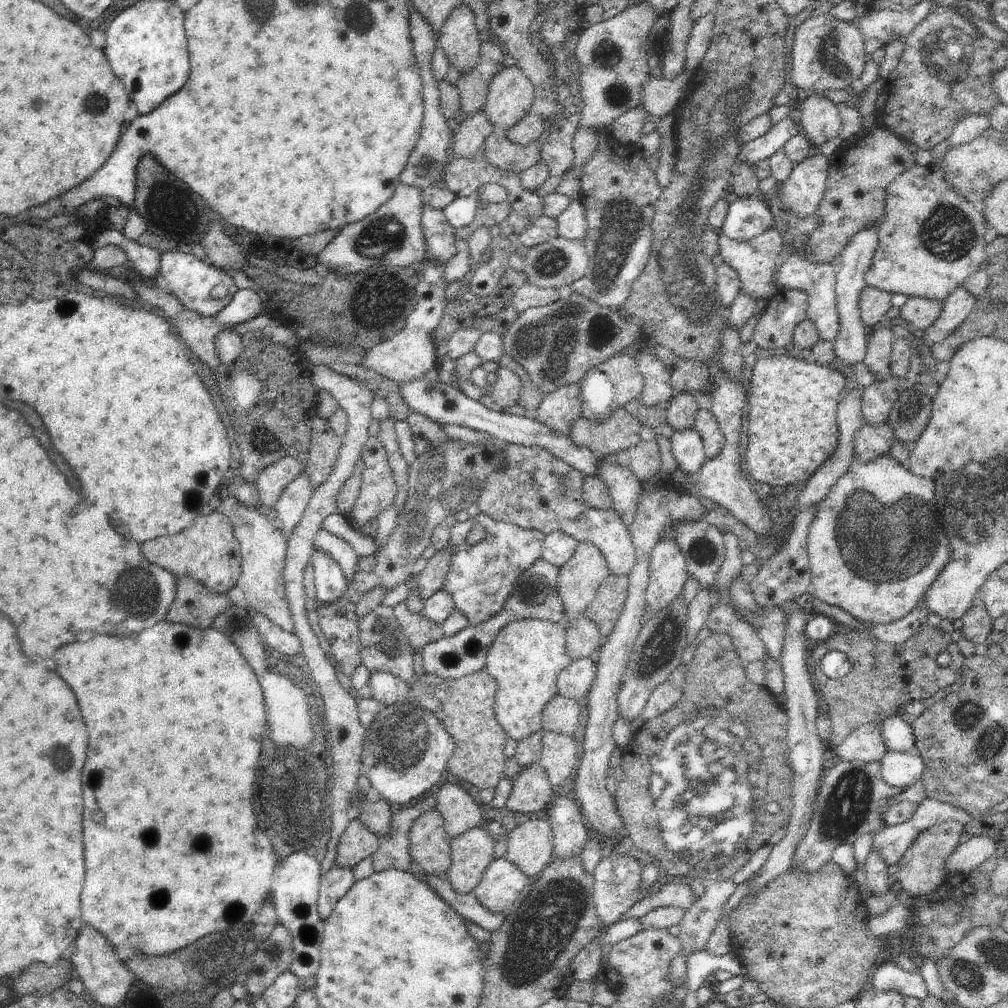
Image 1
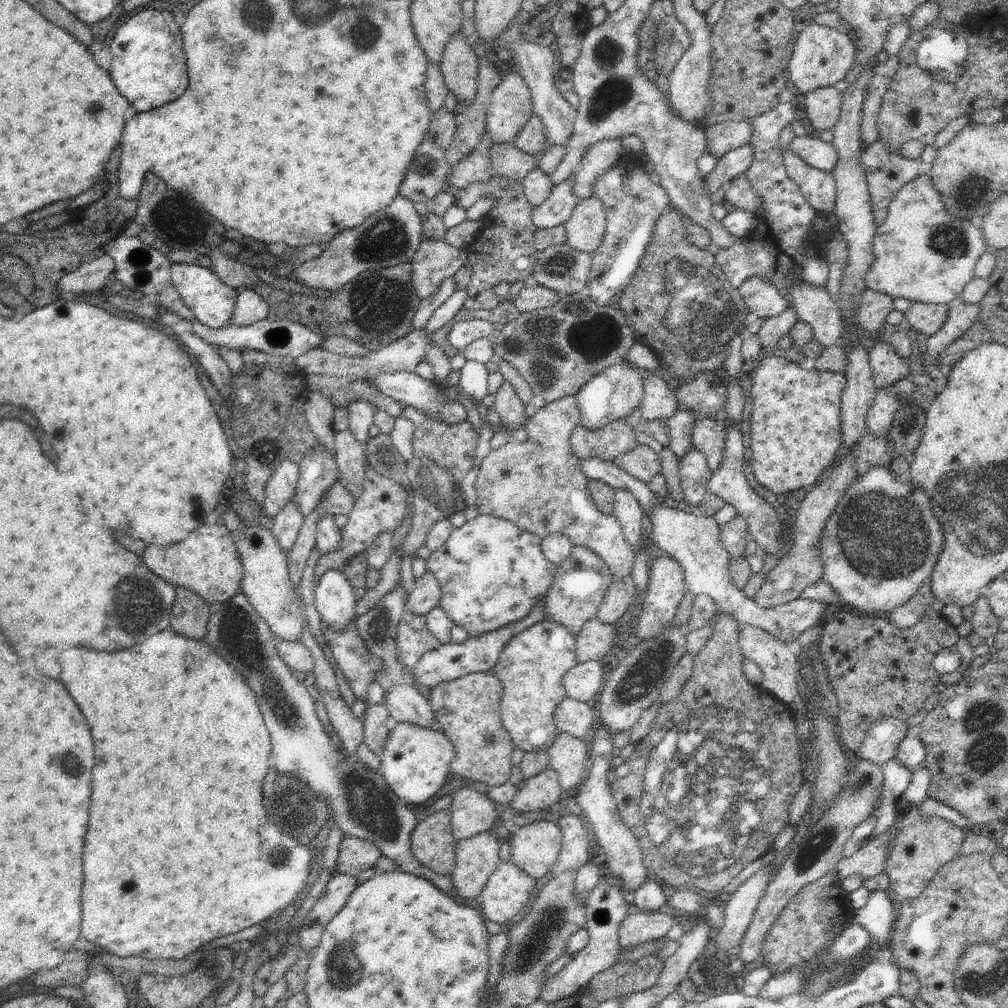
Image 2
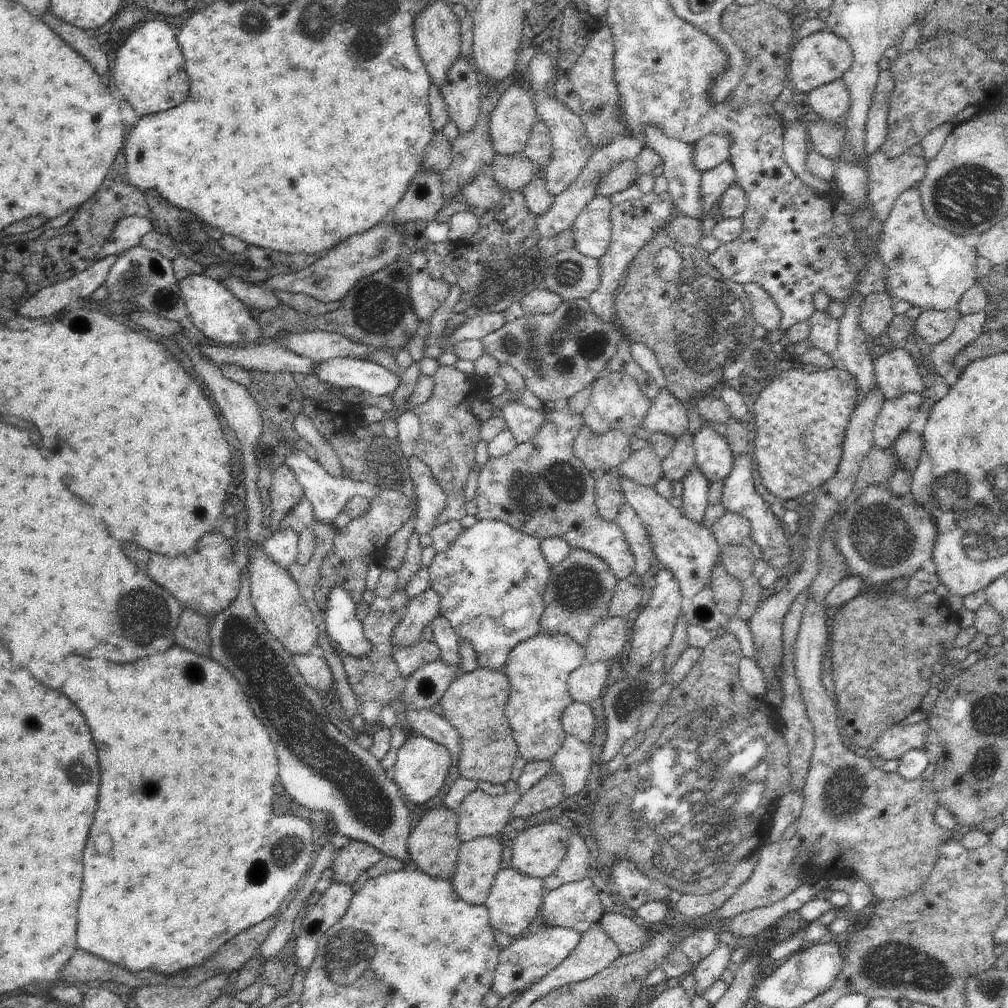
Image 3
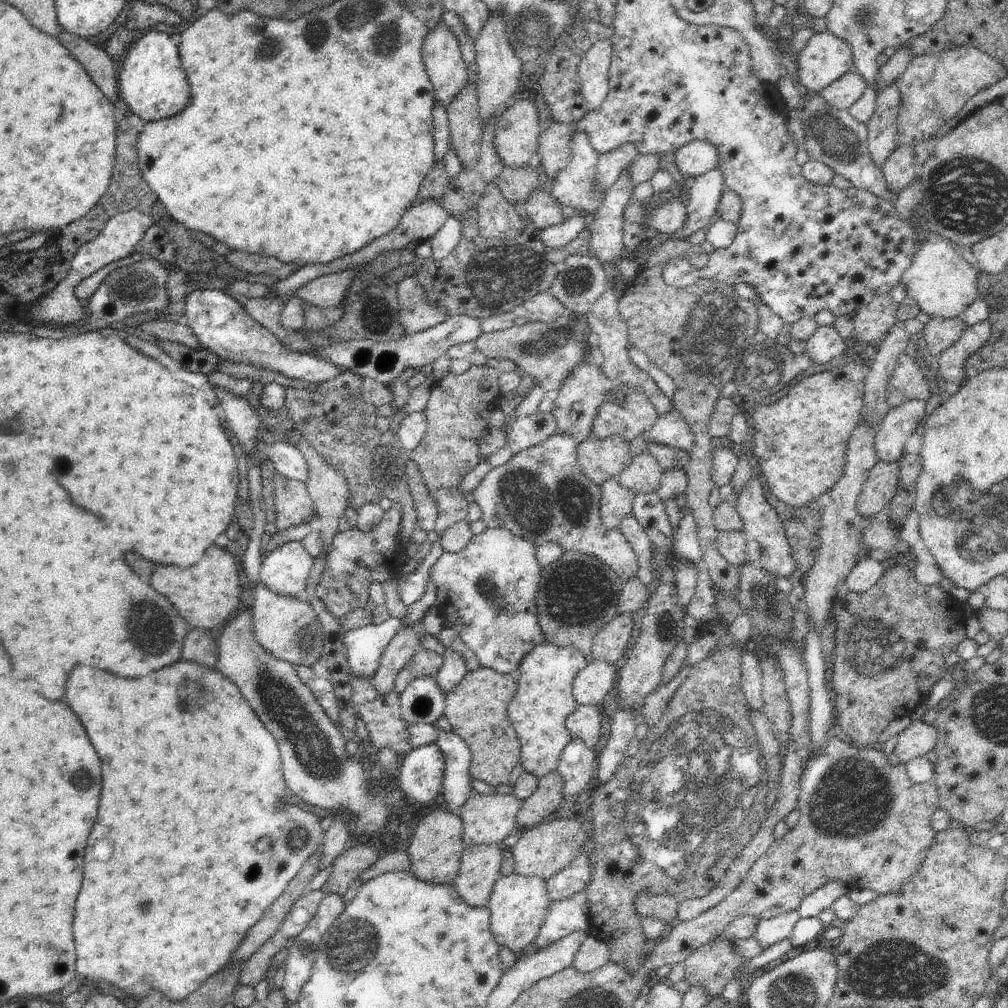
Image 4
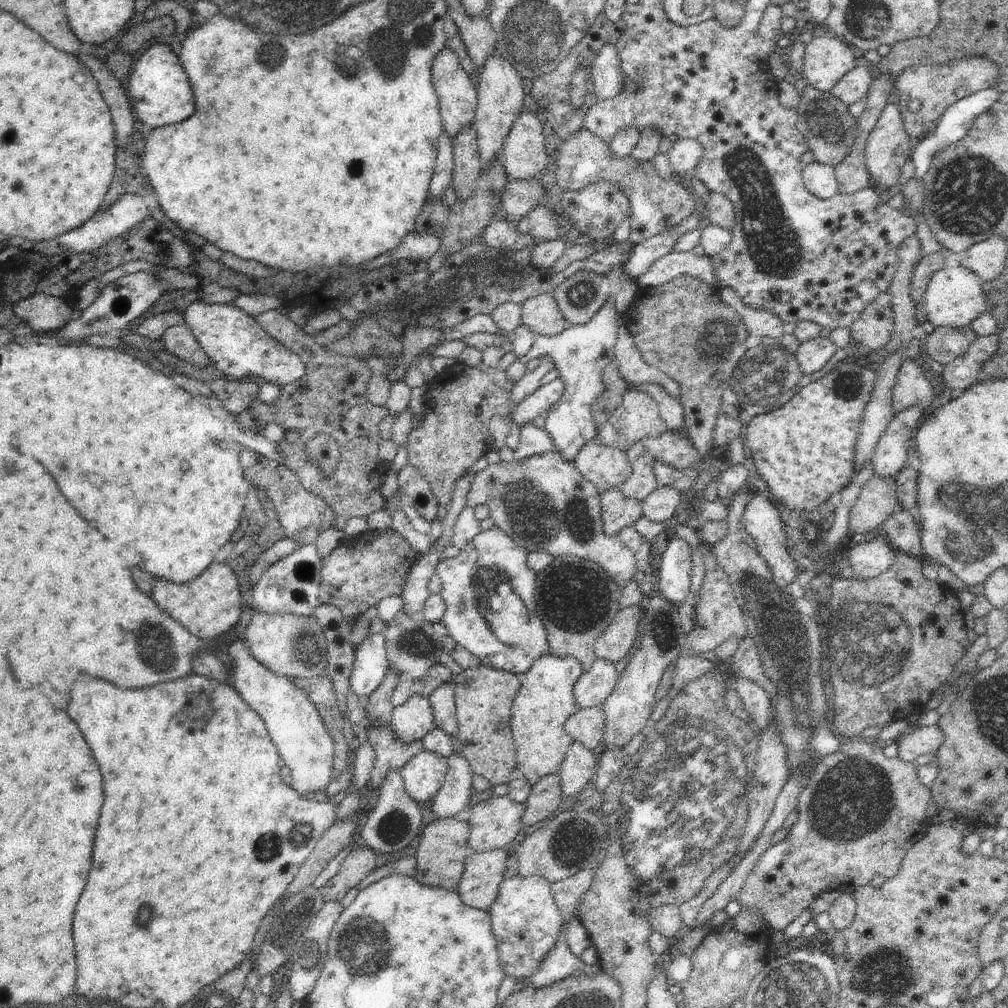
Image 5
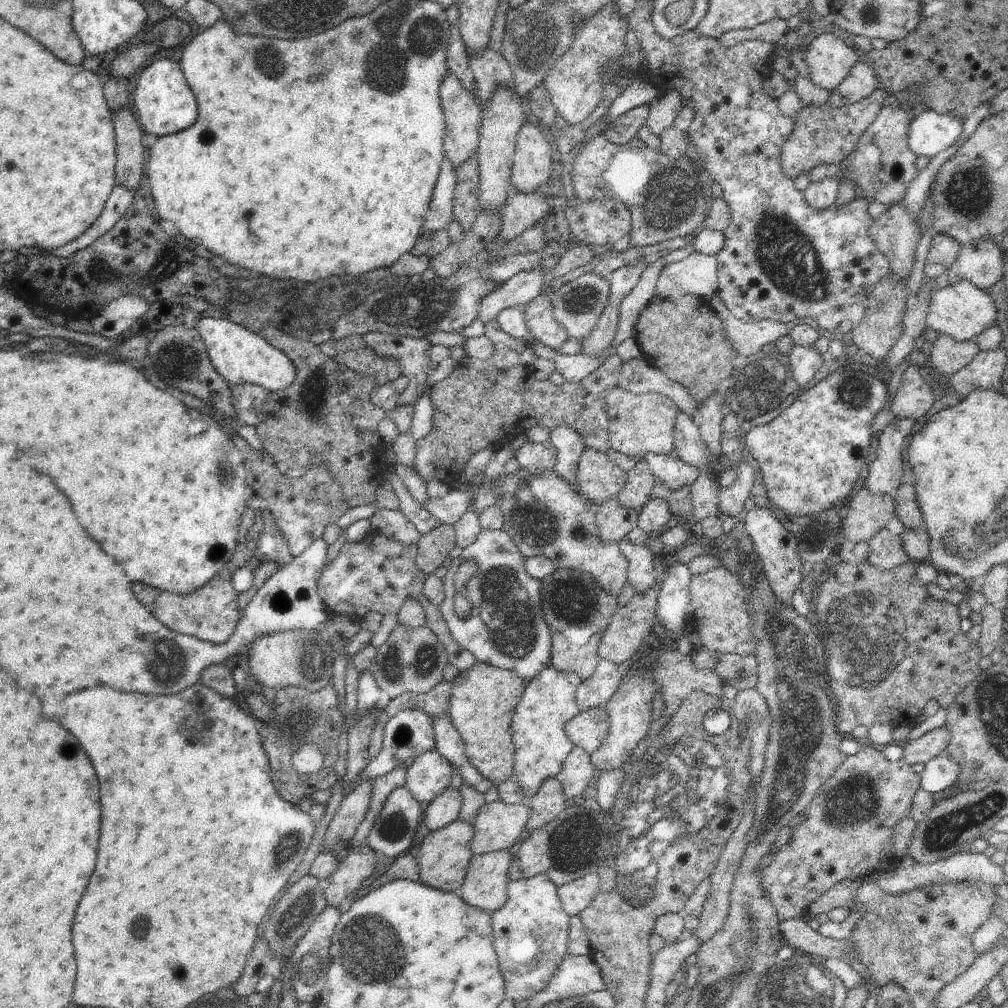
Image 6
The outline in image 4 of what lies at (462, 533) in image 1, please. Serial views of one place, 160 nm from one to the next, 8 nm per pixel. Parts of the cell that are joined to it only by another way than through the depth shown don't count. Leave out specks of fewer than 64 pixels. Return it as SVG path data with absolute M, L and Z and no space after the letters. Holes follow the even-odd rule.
M487 527L481 534L474 535L468 546L462 548L458 553L443 552L430 570L430 575L434 578L434 584L436 584L436 600L434 600L434 606L438 606L438 610L444 614L444 620L446 620L444 626L452 628L460 636L464 645L469 650L472 650L472 653L477 657L480 667L494 668L494 670L503 674L516 674L518 666L520 666L520 662L522 662L522 658L524 658L532 648L536 648L538 644L545 641L545 636L539 624L539 611L537 608L538 588L543 567L540 566L538 560L536 560L536 550L536 544L533 544L530 540L526 540L526 538L516 536L516 534L513 534L513 532L510 532L510 530L506 528Z

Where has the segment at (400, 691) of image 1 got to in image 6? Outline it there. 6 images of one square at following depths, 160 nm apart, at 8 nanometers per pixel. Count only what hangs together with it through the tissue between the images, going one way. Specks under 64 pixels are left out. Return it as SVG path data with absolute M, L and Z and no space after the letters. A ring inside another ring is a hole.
M448 787L433 800L423 813L422 819L430 833L436 832L458 819L462 806L460 791Z

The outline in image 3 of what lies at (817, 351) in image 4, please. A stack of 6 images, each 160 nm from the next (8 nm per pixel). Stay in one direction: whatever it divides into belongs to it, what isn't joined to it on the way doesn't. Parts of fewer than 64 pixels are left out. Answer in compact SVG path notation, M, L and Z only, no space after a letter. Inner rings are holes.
M816 311L809 318L811 331L807 340L814 349L834 355L839 343L839 321L829 313Z

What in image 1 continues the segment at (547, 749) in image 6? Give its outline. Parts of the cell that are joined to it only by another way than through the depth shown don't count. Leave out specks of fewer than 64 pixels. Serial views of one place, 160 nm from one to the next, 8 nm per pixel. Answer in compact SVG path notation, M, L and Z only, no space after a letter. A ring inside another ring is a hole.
M526 618L506 624L490 644L484 671L496 680L498 692L494 700L495 718L507 737L516 741L525 740L530 734L542 729L542 710L558 695L558 674L573 662L566 653L566 630L565 624L552 620Z

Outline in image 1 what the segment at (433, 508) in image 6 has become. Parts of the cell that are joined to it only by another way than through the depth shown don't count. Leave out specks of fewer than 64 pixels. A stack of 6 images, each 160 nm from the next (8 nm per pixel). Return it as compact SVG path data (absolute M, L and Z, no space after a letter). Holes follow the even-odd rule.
M578 382L543 395L535 420L556 432L571 435L572 424L581 418L580 390L581 382ZM509 443L504 452L504 468L492 472L484 482L484 490L477 500L480 513L496 522L508 522L546 535L564 532L578 543L592 542L604 556L611 575L630 575L635 562L632 534L613 509L601 510L585 505L582 484L586 474L540 446Z

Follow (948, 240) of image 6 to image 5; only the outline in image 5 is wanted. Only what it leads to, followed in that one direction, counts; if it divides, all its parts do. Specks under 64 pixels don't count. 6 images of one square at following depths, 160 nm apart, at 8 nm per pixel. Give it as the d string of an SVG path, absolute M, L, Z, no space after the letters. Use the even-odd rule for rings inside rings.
M948 249L940 250L923 256L919 260L911 280L911 297L915 303L922 302L928 283L932 280L935 272L944 269L946 258L951 253Z

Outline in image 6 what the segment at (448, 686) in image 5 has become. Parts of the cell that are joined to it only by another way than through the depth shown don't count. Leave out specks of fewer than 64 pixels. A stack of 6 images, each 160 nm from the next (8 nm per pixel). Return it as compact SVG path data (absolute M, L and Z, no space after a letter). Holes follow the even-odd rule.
M446 713L438 715L432 717L432 720L436 750L449 760L449 763L461 776L466 786L472 786L472 788L485 795L493 787L493 784L485 779L468 760L465 755L464 741L451 723L449 715Z

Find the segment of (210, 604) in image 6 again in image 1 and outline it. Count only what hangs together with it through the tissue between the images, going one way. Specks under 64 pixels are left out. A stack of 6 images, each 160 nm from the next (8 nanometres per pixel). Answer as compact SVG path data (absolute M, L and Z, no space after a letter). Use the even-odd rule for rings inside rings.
M220 510L211 512L208 516L198 516L178 534L163 535L144 544L142 554L153 564L162 566L172 572L175 577L192 577L200 581L210 590L210 594L226 594L242 573L241 549L234 537L234 530L228 516Z

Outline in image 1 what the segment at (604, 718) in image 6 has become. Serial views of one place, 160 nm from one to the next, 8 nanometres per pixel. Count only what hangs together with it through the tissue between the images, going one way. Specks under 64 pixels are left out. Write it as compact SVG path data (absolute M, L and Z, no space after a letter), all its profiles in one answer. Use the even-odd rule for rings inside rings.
M557 695L542 710L542 729L546 733L572 735L578 726L580 708L576 700Z

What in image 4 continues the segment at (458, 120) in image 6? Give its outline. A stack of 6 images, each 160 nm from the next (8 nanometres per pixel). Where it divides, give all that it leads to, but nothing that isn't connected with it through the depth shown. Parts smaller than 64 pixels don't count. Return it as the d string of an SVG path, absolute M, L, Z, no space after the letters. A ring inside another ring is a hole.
M441 20L439 25L428 33L422 52L426 72L435 90L435 101L440 102L440 106L447 110L448 106L452 104L454 96L467 87L469 70L463 61L461 44L454 33Z

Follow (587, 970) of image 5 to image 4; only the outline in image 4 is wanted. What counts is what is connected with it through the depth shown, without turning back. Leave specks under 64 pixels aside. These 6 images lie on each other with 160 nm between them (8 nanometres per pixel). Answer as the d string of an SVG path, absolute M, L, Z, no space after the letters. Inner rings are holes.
M586 890L564 898L564 900L551 900L546 920L540 928L540 934L530 946L530 949L538 952L564 936L573 934L582 929L591 930L590 914L588 913L588 900Z

